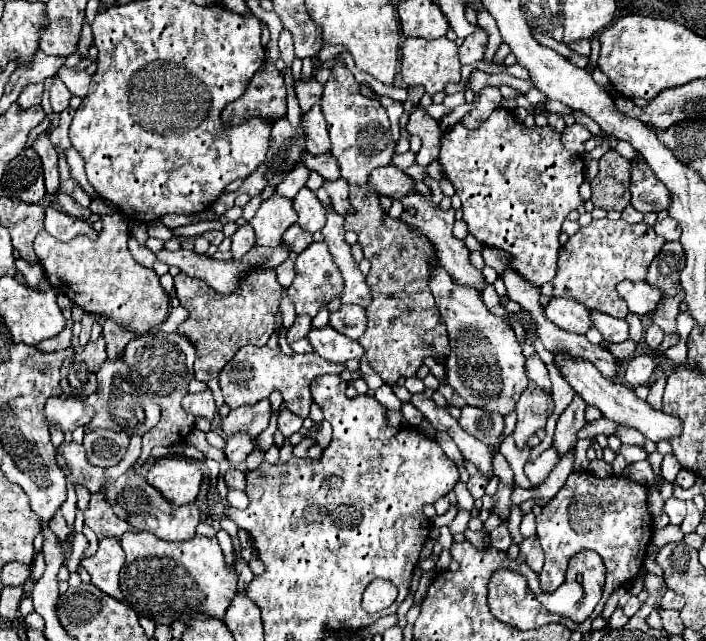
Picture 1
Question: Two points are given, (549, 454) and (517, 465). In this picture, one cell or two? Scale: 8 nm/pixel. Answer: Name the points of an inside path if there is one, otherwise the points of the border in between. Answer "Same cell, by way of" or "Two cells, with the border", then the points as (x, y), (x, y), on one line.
Two cells, with the border (528, 462), (527, 464), (525, 464), (525, 476), (527, 476), (529, 482), (531, 482), (533, 487)

